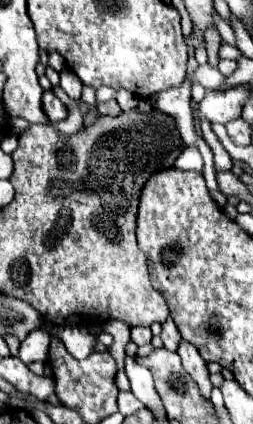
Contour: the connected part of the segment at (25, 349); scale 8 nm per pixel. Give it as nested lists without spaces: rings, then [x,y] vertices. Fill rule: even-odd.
[[[40,327],[34,329],[20,343],[20,361],[26,365],[30,365],[32,361],[46,361],[48,345],[50,345],[50,335]]]

